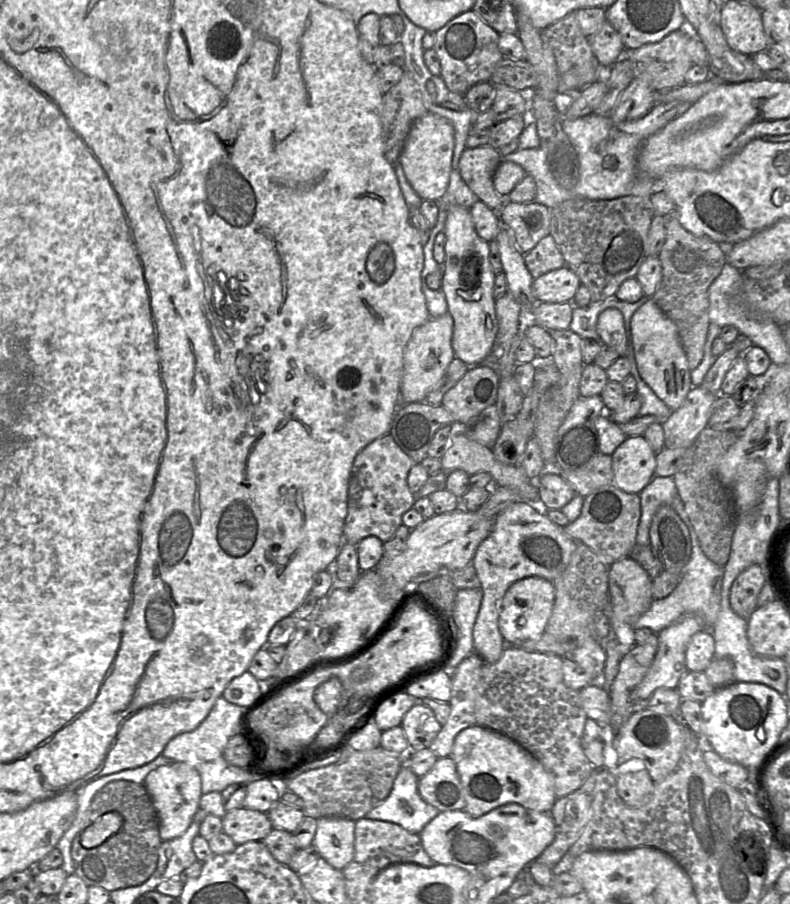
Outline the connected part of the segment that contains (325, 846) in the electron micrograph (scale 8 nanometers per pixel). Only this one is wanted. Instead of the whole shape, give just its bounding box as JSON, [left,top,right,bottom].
[312,817,355,871]

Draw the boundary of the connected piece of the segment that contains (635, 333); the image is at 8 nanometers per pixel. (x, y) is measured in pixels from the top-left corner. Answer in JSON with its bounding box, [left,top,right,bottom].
[631,298,693,412]

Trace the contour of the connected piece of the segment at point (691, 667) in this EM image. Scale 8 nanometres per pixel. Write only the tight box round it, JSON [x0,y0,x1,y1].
[685,629,715,672]

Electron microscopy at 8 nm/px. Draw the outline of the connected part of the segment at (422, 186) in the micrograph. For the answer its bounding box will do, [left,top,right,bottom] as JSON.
[398,111,454,201]

